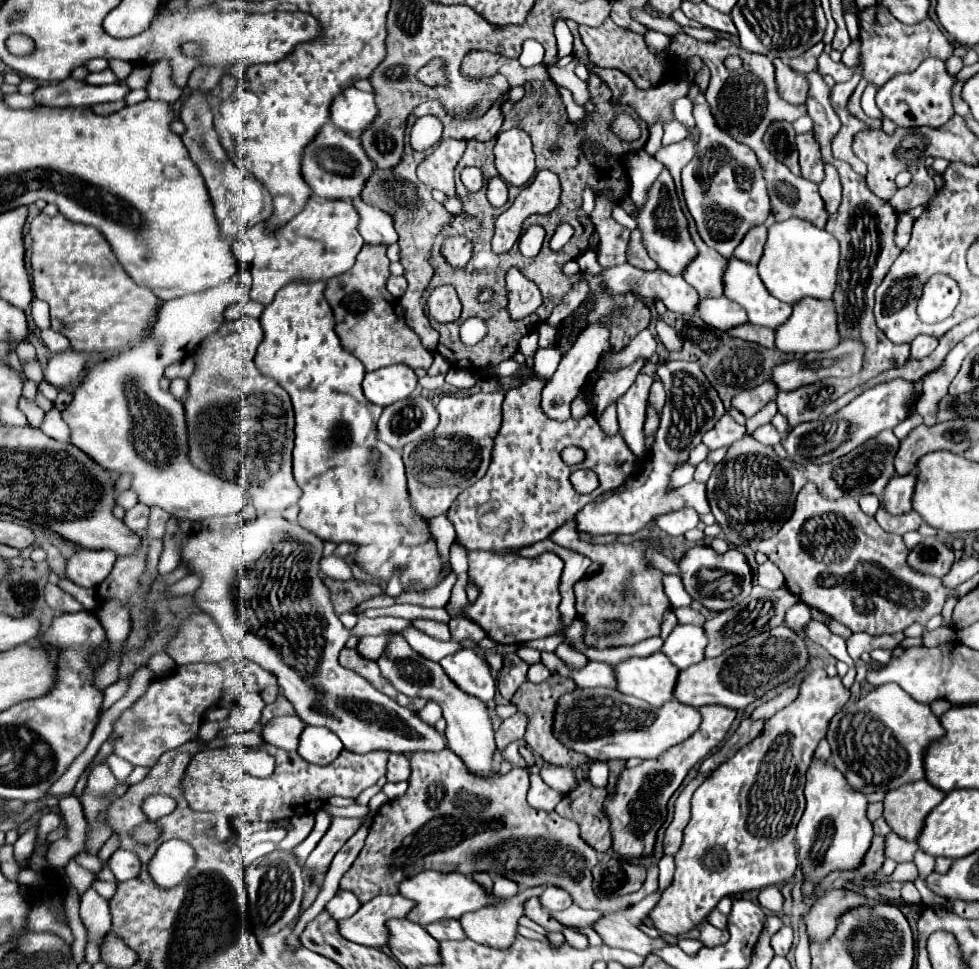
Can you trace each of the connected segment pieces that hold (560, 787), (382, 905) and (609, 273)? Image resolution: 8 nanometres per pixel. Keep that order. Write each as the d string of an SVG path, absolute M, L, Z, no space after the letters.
M544 766L540 772L540 778L554 790L566 794L572 792L576 788L576 776L572 774L572 770L568 768L560 768L560 766Z
M400 894L376 896L370 902L362 904L352 918L344 918L344 922L338 922L340 936L356 944L382 948L388 942L384 922L390 918L404 918L412 906L414 904Z
M586 250L578 258L580 270L584 274L590 274L590 276L600 276L606 294L628 294L628 292L632 292L632 294L636 294L636 296L640 296L644 300L662 300L668 310L678 312L678 314L694 314L696 312L698 294L696 294L696 290L690 284L686 284L686 280L682 276L672 276L666 270L660 270L660 268L648 272L648 270L636 268L636 266L632 266L628 262L604 268L604 266L600 266L596 262L596 258L588 258L588 254L594 254L594 252L592 250Z

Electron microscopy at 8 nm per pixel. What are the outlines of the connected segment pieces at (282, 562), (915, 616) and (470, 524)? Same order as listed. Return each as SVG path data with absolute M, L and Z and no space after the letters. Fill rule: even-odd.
M262 514L250 522L242 522L228 530L200 530L192 534L182 546L182 562L192 566L192 572L202 576L202 586L196 590L194 600L200 610L210 614L222 634L234 638L244 656L264 670L276 674L278 686L292 702L300 720L312 726L332 730L350 752L388 750L398 754L412 752L438 752L446 746L444 738L428 724L420 722L414 712L398 706L392 698L378 692L368 680L338 664L338 652L344 648L350 630L342 626L334 614L326 586L318 578L318 560L322 556L322 540L276 514Z
M806 484L798 498L794 514L784 526L768 540L758 542L758 550L764 552L784 574L788 590L796 594L804 604L820 612L830 614L836 622L848 626L852 632L868 632L872 636L902 632L912 624L926 624L932 616L940 614L944 602L956 594L954 588L946 588L938 578L924 576L908 568L908 548L902 536L884 532L872 516L866 516L854 498L824 500L814 484Z
M532 372L520 388L514 388L514 390L508 390L508 392L506 392L506 398L504 398L504 404L502 404L502 410L504 410L504 422L502 422L502 428L500 428L498 436L494 438L492 464L490 464L486 476L484 476L482 480L478 480L476 484L472 484L468 490L464 490L464 492L456 498L456 502L450 506L450 510L448 510L448 518L452 520L452 524L454 524L454 520L456 520L456 538L460 540L460 544L462 544L466 550L496 550L496 552L504 552L504 550L518 550L518 548L530 546L530 544L534 544L534 542L540 542L540 540L544 540L544 538L550 538L550 534L552 534L554 530L558 530L568 518L574 518L574 514L576 514L578 510L582 510L588 502L592 502L594 498L598 498L598 496L604 494L604 492L612 492L612 490L622 488L622 486L628 482L628 478L640 474L640 470L642 470L642 466L644 466L644 462L646 462L646 458L648 458L648 454L650 454L650 450L652 450L654 436L652 436L652 438L646 436L646 438L644 438L644 458L636 458L636 454L632 454L632 450L628 450L628 444L624 442L622 434L620 434L620 432L618 432L618 434L612 434L612 436L606 434L606 432L600 428L600 424L598 424L598 420L594 418L592 412L588 412L584 418L578 418L578 420L576 420L576 418L568 418L568 420L564 420L564 422L556 422L556 420L552 420L552 418L546 418L546 414L544 414L544 410L542 410L542 406L540 406L540 392L542 392L544 384L546 384L544 378ZM566 446L578 446L578 448L582 448L582 450L586 452L584 462L578 464L578 466L572 466L572 468L570 468L568 464L564 464L562 458L560 458L560 452L562 452ZM576 468L590 468L590 470L594 470L594 472L598 474L598 478L600 478L600 488L596 488L592 494L578 494L578 492L572 488L570 480L568 480L570 472L576 470Z

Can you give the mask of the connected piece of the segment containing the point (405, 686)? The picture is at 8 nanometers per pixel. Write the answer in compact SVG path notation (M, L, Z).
M388 634L388 642L386 642L386 650L384 654L376 660L376 664L380 666L380 672L384 674L384 678L402 694L410 696L410 698L426 698L436 702L442 708L442 718L446 720L446 740L448 746L454 754L458 754L464 764L468 766L470 772L478 774L478 776L490 776L494 772L494 764L492 764L492 754L496 750L494 744L494 730L492 730L492 722L488 716L488 708L484 702L480 702L478 698L472 698L470 694L464 694L446 674L444 670L420 656L418 652L414 652L408 642L404 640L404 636L400 634Z

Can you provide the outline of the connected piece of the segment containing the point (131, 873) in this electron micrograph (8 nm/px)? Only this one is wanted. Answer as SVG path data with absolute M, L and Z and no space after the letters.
M118 848L110 858L110 868L118 882L130 880L140 874L140 858L136 858L136 854L132 854L130 850Z

